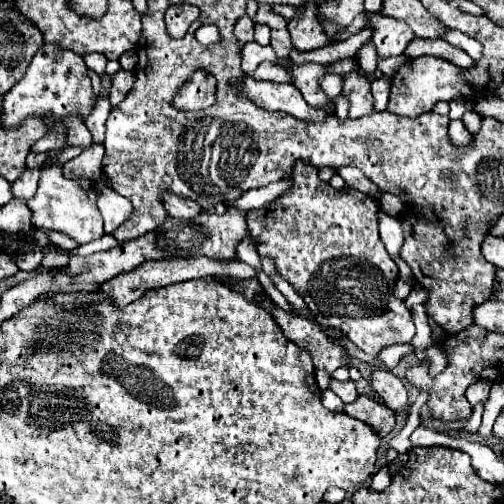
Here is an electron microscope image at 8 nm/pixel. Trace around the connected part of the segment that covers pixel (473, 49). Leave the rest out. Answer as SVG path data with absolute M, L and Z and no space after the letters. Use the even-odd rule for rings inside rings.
M451 30L451 32L447 32L445 36L443 36L443 40L447 40L449 44L453 44L453 46L457 46L457 48L461 48L461 50L465 50L475 62L479 62L481 60L481 52L483 52L483 46L477 42L477 40L473 40L473 38L469 38L469 36L465 36L465 34L461 34L461 32L457 32L457 30Z

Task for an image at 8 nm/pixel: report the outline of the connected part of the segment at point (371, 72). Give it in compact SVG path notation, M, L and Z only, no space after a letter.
M361 46L361 50L359 50L357 58L359 58L359 66L361 66L361 70L365 72L367 80L369 80L369 82L373 82L373 80L375 80L375 70L377 70L375 48L373 48L373 46Z

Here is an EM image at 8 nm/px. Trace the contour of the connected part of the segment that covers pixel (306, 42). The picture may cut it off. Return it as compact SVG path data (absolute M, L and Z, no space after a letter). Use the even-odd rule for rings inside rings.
M275 4L273 10L277 14L295 14L295 18L289 20L289 24L287 24L295 50L311 52L311 50L317 50L317 48L323 48L329 44L329 38L323 34L323 28L319 24L319 22L323 22L323 18L315 10L315 6L307 4L307 6L295 8L295 6ZM315 12L317 12L317 16L315 16ZM317 18L319 18L319 22L317 22Z

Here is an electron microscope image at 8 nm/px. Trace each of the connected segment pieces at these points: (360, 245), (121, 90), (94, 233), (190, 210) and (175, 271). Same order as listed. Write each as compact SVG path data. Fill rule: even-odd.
M297 162L293 168L293 188L271 206L249 212L247 220L249 232L257 244L257 252L275 260L279 274L289 280L297 294L305 300L307 308L313 314L313 320L319 326L343 332L357 348L361 348L369 356L377 356L385 346L391 344L407 344L415 336L411 310L405 306L403 300L393 296L399 268L387 254L379 236L377 212L379 206L371 196L349 186L335 190L327 182L321 182L317 178L315 166ZM287 210L295 210L293 222L299 224L297 228L289 224Z
M119 70L117 74L113 74L113 76L111 76L109 102L111 102L111 104L119 104L121 98L127 96L127 90L133 86L133 82L135 82L135 72Z
M51 166L41 172L37 194L27 202L33 212L33 226L49 228L67 234L69 238L77 240L77 244L87 244L95 238L101 238L103 232L103 218L97 208L97 192L93 184L85 190L79 180L65 178L61 174L61 166Z
M169 192L163 194L163 202L165 202L169 216L173 216L173 218L195 218L197 214L203 212L203 208L197 202L187 200L187 198L179 198Z
M165 258L161 262L145 262L145 266L139 266L133 272L123 272L123 274L111 278L109 282L105 282L99 290L105 296L113 298L117 306L127 306L149 290L157 290L157 288L171 286L177 282L187 282L187 280L199 280L205 276L213 276L213 278L221 278L221 280L227 280L227 278L249 280L249 278L257 278L257 272L255 272L255 268L251 268L249 264L245 264L241 260L213 262L213 258Z

